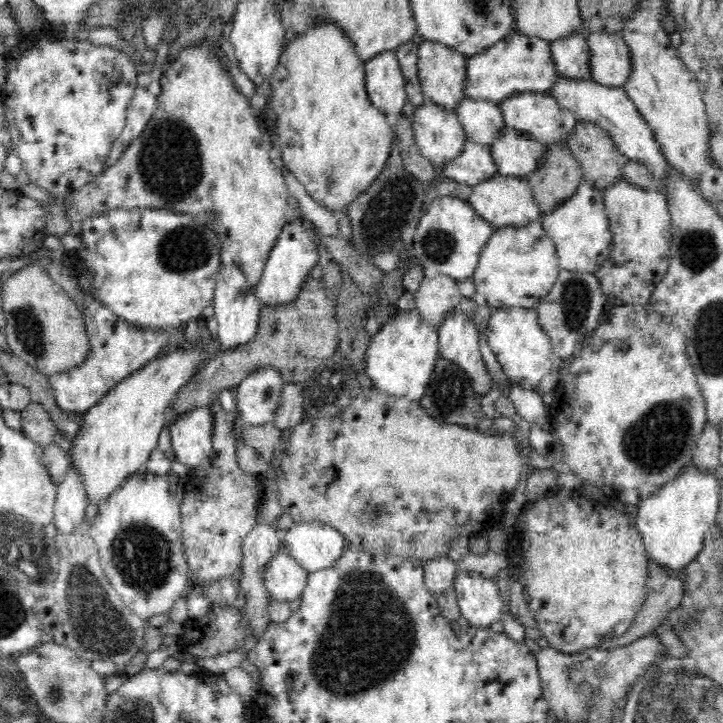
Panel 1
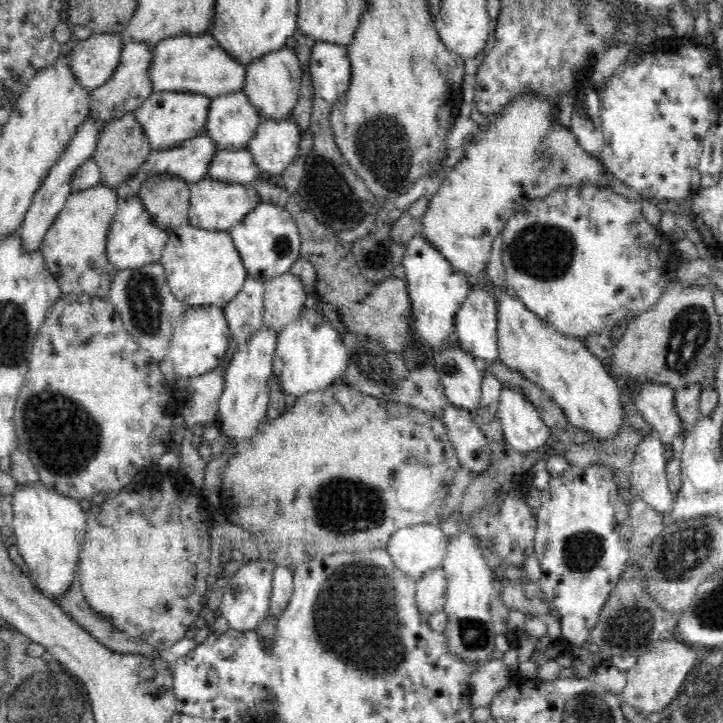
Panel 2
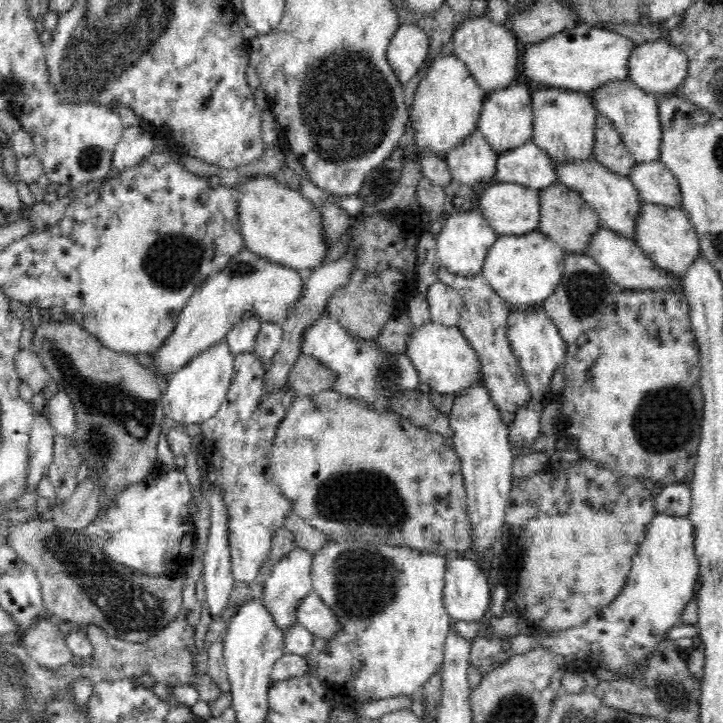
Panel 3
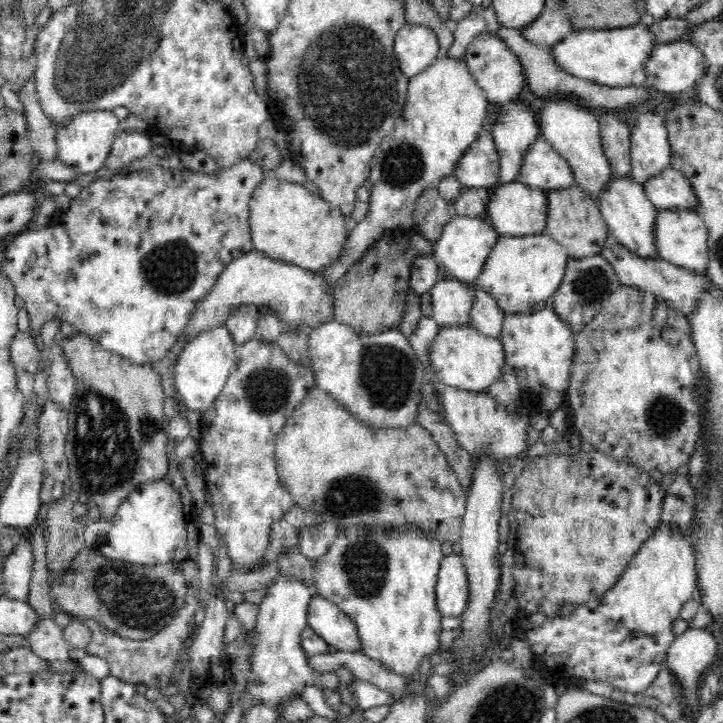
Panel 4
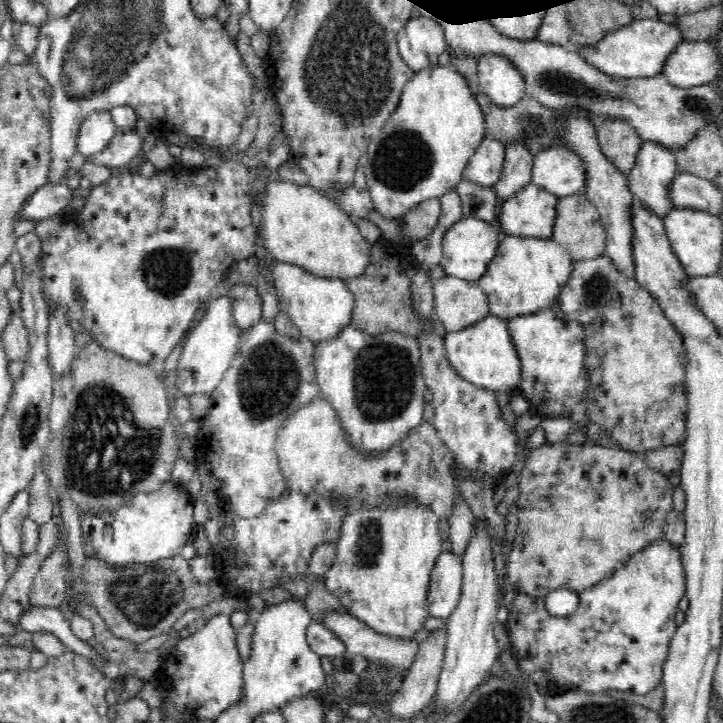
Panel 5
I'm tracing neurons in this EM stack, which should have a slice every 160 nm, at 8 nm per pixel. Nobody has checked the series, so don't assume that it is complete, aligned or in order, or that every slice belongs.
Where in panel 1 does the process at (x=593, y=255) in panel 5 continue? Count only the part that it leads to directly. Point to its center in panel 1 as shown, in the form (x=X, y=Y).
(x=559, y=173)

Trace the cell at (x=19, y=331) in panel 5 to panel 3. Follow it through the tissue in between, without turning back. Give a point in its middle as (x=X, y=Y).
(x=30, y=370)

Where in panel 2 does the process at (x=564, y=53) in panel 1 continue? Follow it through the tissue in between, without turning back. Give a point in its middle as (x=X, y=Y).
(x=130, y=84)

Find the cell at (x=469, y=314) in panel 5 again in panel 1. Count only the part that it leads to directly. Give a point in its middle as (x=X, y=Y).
(x=437, y=297)

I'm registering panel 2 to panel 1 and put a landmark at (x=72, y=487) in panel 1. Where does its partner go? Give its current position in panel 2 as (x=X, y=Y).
(x=650, y=487)

